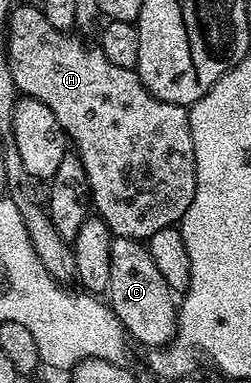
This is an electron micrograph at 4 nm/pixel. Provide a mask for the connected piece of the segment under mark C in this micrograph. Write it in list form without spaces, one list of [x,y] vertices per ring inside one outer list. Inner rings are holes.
[[[116,236],[110,242],[110,265],[112,266],[112,278],[110,279],[110,291],[108,293],[108,308],[113,319],[119,320],[125,328],[127,337],[138,344],[143,344],[146,350],[164,348],[178,333],[178,309],[175,293],[170,291],[168,282],[164,282],[164,274],[156,270],[156,262],[152,262],[152,254],[149,247],[141,240]]]

